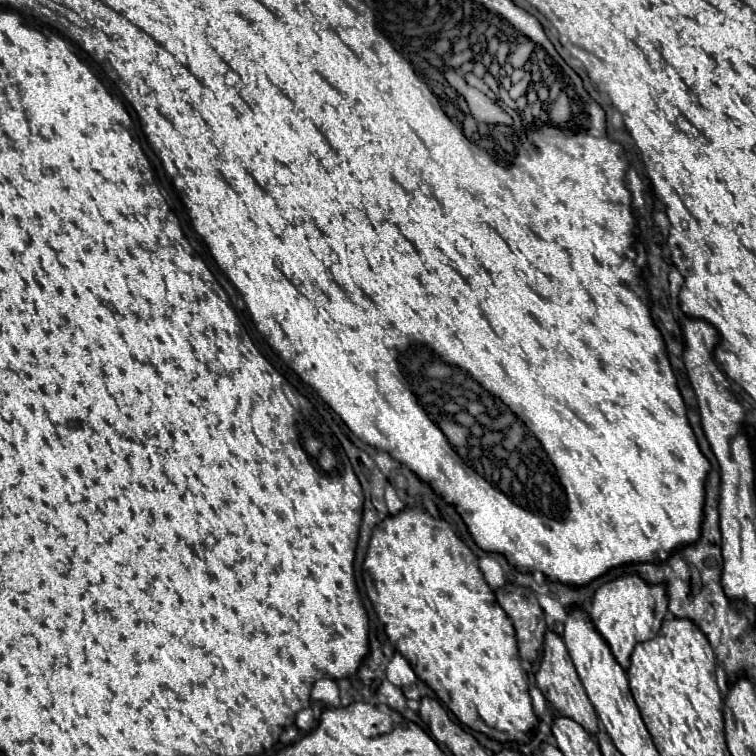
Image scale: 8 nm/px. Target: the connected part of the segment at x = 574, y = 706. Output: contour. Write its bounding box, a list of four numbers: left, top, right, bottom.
[535,630,599,734]

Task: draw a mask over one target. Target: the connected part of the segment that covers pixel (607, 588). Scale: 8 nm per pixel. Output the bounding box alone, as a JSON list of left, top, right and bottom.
[591,572,667,668]

